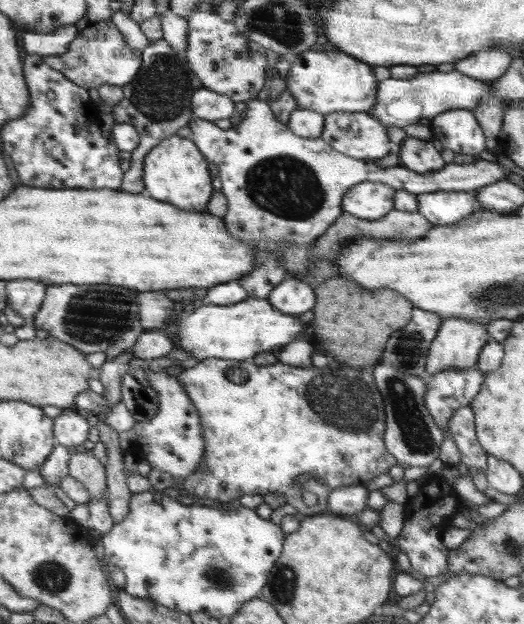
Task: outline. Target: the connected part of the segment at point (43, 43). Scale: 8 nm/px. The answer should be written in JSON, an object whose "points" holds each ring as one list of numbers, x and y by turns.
{"points":[[67,24,57,27,53,32,40,33,23,31,23,51,25,55,61,55,67,52,71,42,78,35,77,26]]}

